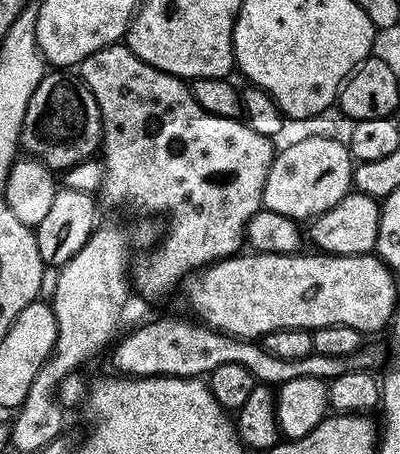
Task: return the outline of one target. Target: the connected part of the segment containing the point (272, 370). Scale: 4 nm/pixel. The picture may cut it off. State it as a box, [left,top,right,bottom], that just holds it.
[113,317,381,387]

